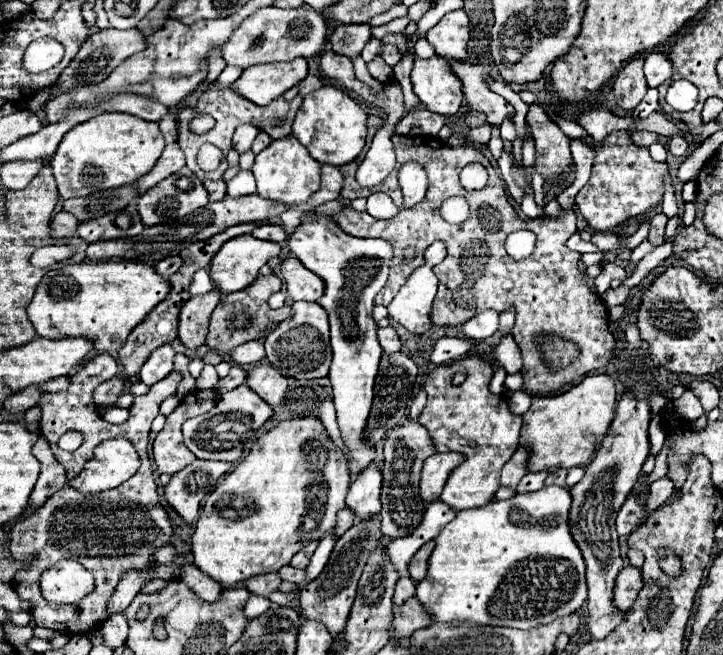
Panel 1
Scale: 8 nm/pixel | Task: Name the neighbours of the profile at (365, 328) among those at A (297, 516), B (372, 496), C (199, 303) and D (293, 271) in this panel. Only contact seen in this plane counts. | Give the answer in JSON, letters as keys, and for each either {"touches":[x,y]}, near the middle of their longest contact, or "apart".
{"A":{"touches":[341,437]},"B":{"touches":[363,470]},"C":"apart","D":{"touches":[312,272]}}

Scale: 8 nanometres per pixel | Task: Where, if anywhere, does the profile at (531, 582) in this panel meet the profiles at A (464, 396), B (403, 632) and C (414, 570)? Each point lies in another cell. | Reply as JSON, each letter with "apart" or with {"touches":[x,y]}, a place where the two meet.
{"A":{"touches":[476,507]},"B":{"touches":[425,607]},"C":{"touches":[427,562]}}

